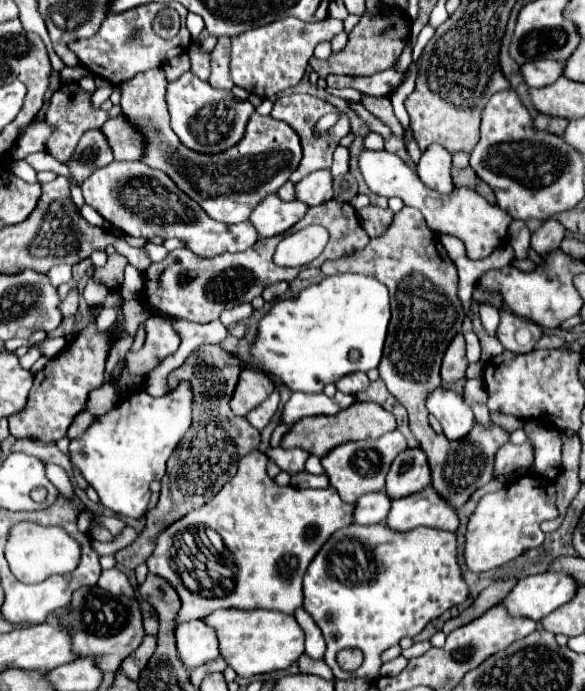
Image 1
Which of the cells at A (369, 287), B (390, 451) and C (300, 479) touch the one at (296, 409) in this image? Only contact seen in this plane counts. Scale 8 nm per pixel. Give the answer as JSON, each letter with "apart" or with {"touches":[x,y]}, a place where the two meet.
{"A":{"touches":[307,392]},"B":"apart","C":"apart"}

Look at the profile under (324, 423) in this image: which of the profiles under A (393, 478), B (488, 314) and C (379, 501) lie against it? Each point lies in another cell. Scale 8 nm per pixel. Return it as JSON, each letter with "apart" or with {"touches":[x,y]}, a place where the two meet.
{"A":"apart","B":"apart","C":"apart"}

